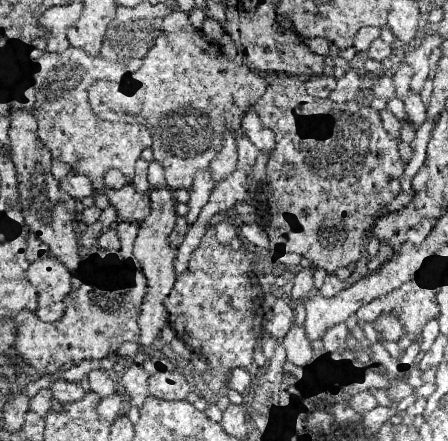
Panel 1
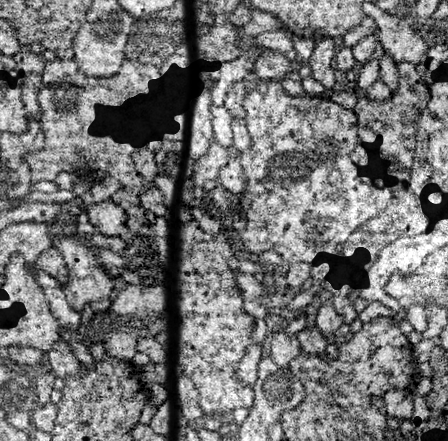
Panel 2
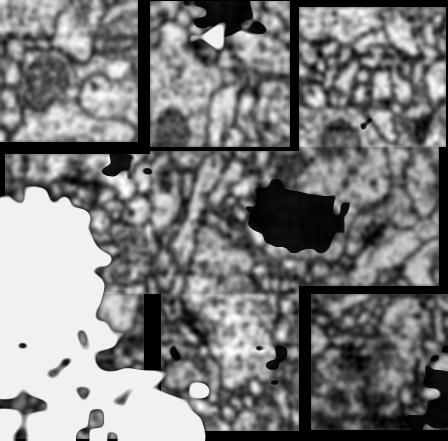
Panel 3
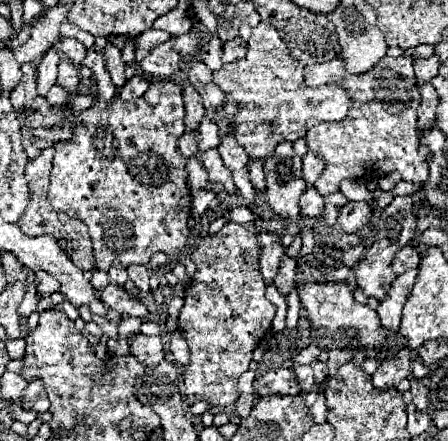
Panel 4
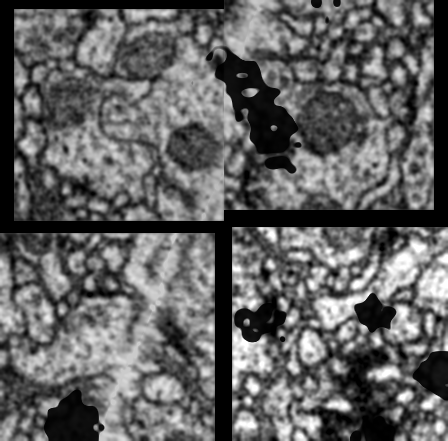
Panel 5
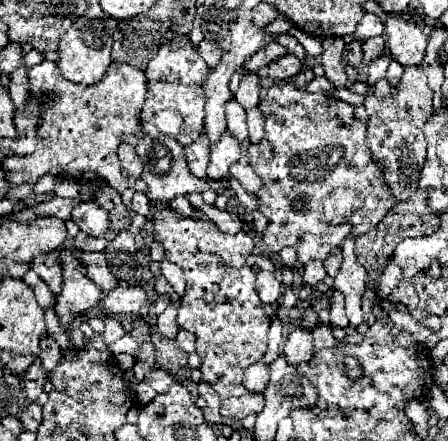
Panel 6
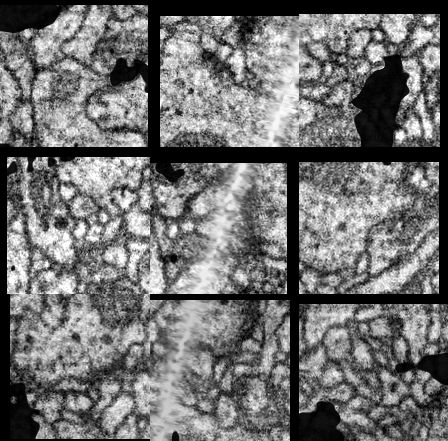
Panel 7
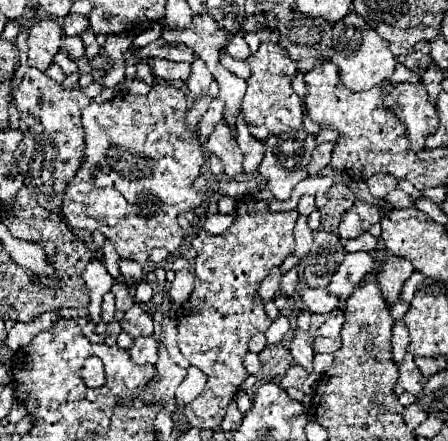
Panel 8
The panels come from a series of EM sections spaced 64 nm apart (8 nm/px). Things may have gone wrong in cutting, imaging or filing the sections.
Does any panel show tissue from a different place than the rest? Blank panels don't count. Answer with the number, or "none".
none

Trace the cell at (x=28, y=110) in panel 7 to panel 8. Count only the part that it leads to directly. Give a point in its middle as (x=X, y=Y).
(x=441, y=53)

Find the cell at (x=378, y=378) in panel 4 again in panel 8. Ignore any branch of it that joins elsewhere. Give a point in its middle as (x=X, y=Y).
(x=400, y=338)

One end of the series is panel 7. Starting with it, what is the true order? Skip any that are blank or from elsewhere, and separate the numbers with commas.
7, 1, 5, 3, 4, 2, 6, 8

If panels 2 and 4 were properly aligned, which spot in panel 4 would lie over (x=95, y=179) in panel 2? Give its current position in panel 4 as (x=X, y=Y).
(x=365, y=180)

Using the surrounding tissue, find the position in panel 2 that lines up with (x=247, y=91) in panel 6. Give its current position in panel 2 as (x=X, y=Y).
(x=230, y=92)

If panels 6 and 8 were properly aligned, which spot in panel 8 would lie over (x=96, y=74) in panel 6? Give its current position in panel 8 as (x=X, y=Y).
(x=351, y=74)

